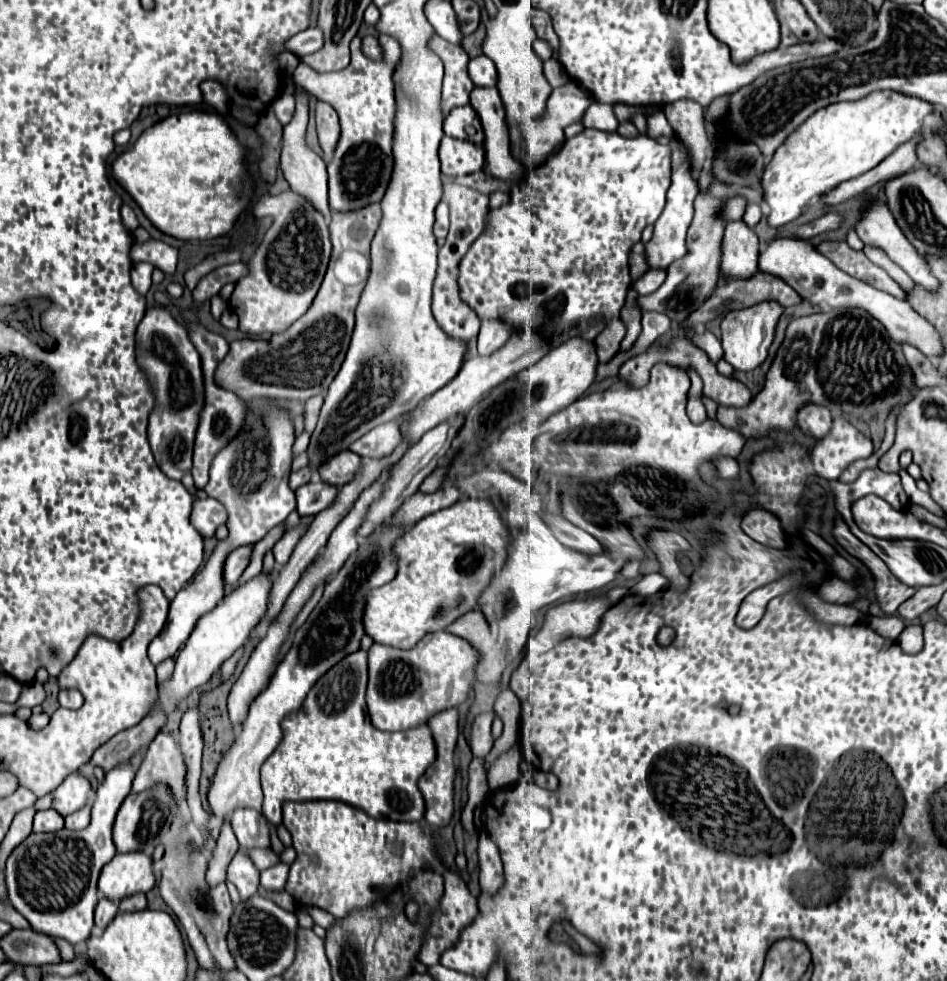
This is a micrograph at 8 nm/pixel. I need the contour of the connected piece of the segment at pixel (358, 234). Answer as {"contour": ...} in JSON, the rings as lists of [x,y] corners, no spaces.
{"contour":[[[371,203],[361,211],[347,211],[347,213],[333,211],[329,231],[331,237],[337,237],[333,239],[335,253],[341,253],[341,249],[345,247],[353,247],[367,255],[367,247],[377,231],[379,219],[381,219],[381,207],[377,203]]]}

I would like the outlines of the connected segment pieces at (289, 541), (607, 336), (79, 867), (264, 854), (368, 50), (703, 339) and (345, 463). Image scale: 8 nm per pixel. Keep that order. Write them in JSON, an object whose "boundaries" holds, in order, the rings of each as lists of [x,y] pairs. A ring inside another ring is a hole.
{"boundaries":[[[[299,523],[297,527],[293,527],[291,531],[287,531],[287,533],[277,541],[277,545],[273,547],[273,555],[275,555],[275,561],[277,561],[279,565],[283,565],[283,563],[289,561],[289,555],[293,553],[293,547],[297,545],[297,541],[299,541],[301,535],[305,533],[305,529],[307,529],[307,525]]],[[[613,319],[613,323],[609,323],[609,327],[601,331],[601,335],[597,335],[594,342],[600,363],[610,361],[618,353],[625,333],[625,323],[621,323],[621,319]]],[[[133,761],[111,769],[97,789],[91,823],[83,831],[61,829],[57,833],[31,833],[7,859],[7,893],[11,905],[31,923],[33,931],[67,939],[71,945],[85,943],[93,929],[93,909],[99,901],[97,879],[105,863],[115,857],[111,837],[115,815],[131,791],[135,777]]],[[[255,847],[253,851],[247,851],[247,855],[249,855],[249,859],[253,861],[253,865],[259,871],[263,871],[263,869],[273,867],[275,863],[279,863],[279,857],[273,853],[273,849],[259,849],[259,847]]],[[[365,37],[363,39],[363,51],[367,57],[371,59],[379,59],[381,57],[381,47],[377,43],[377,37]]],[[[697,331],[693,337],[691,337],[691,343],[695,345],[695,347],[699,347],[699,349],[703,349],[707,355],[709,355],[709,359],[713,361],[713,363],[717,363],[721,357],[723,357],[723,349],[721,349],[721,341],[711,333],[711,331]]],[[[341,451],[341,455],[333,455],[325,467],[321,467],[319,475],[325,483],[331,483],[335,487],[341,487],[349,483],[349,479],[355,477],[355,473],[361,467],[361,457],[351,451]]]]}

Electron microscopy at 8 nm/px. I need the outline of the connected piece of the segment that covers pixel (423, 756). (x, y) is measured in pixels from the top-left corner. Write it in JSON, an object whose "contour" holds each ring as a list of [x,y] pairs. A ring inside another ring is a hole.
{"contour":[[[359,649],[353,655],[347,655],[345,659],[341,659],[341,663],[337,663],[337,667],[331,667],[313,685],[313,691],[309,691],[309,695],[305,697],[305,703],[295,713],[289,713],[285,717],[285,723],[281,723],[281,731],[285,731],[285,739],[281,739],[281,743],[277,745],[277,751],[261,765],[261,787],[263,787],[263,793],[265,793],[263,813],[273,825],[281,823],[281,805],[285,801],[313,801],[313,799],[343,801],[343,803],[349,803],[351,807],[365,811],[369,817],[375,817],[375,819],[391,819],[391,821],[421,821],[423,819],[425,803],[423,803],[423,797],[417,789],[417,781],[425,773],[425,769],[435,761],[435,743],[433,743],[433,737],[429,733],[429,727],[421,725],[421,727],[411,727],[407,731],[397,731],[397,733],[385,733],[385,731],[375,729],[371,725],[371,721],[367,717],[367,709],[365,709],[365,687],[367,687],[367,653]]]}

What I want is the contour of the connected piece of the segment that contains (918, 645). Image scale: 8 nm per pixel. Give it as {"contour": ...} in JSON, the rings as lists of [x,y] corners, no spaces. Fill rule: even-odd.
{"contour":[[[909,625],[899,635],[899,645],[905,653],[919,653],[923,649],[923,627],[921,625]]]}

